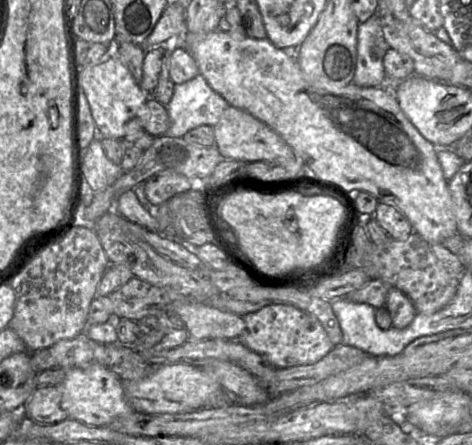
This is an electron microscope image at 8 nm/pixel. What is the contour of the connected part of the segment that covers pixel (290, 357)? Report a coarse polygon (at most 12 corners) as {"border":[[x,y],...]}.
{"border":[[272,303],[239,340],[275,368],[311,365],[334,345],[313,315]]}

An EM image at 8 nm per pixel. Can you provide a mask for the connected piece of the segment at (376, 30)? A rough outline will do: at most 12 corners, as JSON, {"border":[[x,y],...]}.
{"border":[[377,12],[359,23],[353,83],[385,83],[390,49]]}

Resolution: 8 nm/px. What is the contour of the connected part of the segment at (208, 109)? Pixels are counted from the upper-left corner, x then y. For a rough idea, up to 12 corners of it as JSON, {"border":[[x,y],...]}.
{"border":[[201,74],[175,84],[163,136],[214,126],[228,102]]}

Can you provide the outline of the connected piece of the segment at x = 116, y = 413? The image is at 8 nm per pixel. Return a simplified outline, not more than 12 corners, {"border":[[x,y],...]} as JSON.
{"border":[[100,364],[59,386],[68,418],[108,426],[134,411],[123,381]]}

